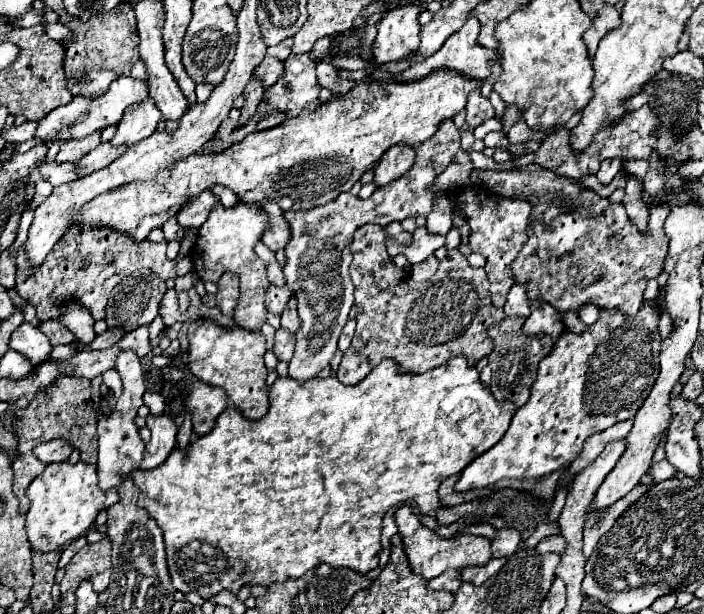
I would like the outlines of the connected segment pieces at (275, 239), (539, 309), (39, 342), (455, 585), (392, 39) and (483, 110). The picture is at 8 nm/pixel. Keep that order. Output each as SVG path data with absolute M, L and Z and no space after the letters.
M264 202L264 206L258 206L258 210L262 210L268 218L268 230L264 230L264 244L276 252L286 248L288 240L290 240L290 226L284 220L284 212L280 210L280 206L276 206L276 202Z
M536 302L532 304L532 314L526 318L524 322L524 334L550 334L552 338L560 338L560 334L564 332L564 322L562 322L562 314L548 306L548 302Z
M24 322L20 328L14 330L10 338L10 348L24 354L32 364L40 364L44 358L48 358L52 346L50 340L40 332L40 328Z
M446 570L444 574L440 574L438 578L428 582L428 590L448 590L448 592L456 594L460 584L462 584L460 572L458 570Z
M418 6L396 8L384 14L378 24L378 36L374 42L374 60L378 64L396 62L408 56L420 44Z
M474 90L470 92L468 96L468 104L466 104L466 122L476 128L478 124L482 124L484 120L488 118L494 118L494 108L490 104L488 98L484 98L480 94L480 90Z

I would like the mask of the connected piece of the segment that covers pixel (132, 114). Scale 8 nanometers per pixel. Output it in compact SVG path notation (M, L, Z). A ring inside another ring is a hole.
M148 98L146 102L134 104L124 112L124 118L118 124L118 130L114 138L110 140L112 146L132 146L138 144L140 140L148 138L154 134L158 122L160 122L160 110Z

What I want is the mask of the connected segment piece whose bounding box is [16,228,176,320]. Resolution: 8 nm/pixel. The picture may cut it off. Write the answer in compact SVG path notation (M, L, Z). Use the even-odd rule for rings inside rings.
M72 228L64 234L58 246L46 256L44 264L30 274L24 248L16 254L18 260L18 274L16 274L16 292L36 308L40 320L56 320L62 312L62 302L74 298L76 302L84 304L92 310L96 320L106 316L106 300L110 298L112 288L132 274L138 268L148 266L158 278L176 278L176 264L166 258L166 242L134 242L126 234L114 232L110 228Z

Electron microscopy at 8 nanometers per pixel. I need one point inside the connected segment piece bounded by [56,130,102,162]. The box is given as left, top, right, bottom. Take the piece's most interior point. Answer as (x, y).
(72, 151)

